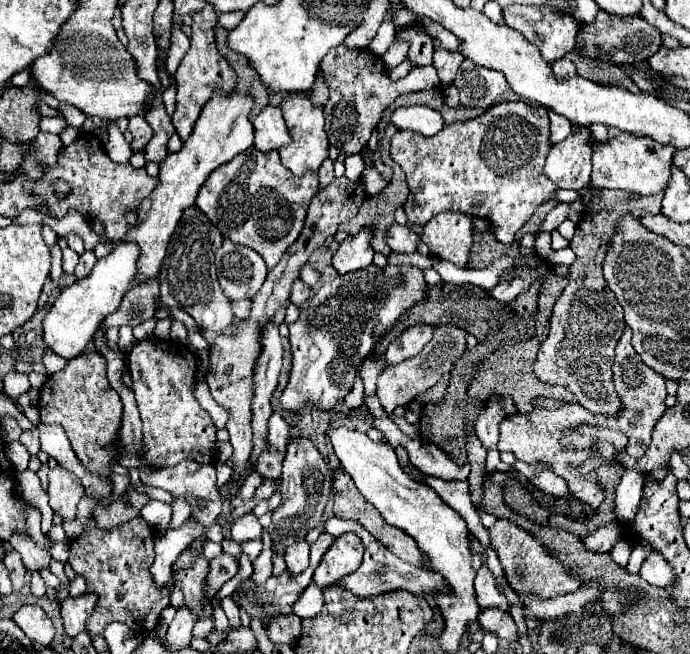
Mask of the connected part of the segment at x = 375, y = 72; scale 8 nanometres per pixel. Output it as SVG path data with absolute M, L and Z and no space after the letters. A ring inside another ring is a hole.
M345 44L329 50L327 56L321 60L321 68L329 84L329 102L325 104L325 132L329 136L329 144L345 152L347 156L361 154L365 150L385 108L389 108L389 104L393 104L397 96L401 96L403 92L439 86L439 78L433 66L413 68L407 78L391 80L381 56L373 54L367 48L355 50L347 48Z

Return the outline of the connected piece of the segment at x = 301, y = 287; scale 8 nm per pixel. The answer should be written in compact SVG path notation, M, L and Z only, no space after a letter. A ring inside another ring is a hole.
M295 280L293 288L291 288L291 302L295 306L301 306L309 298L309 292L311 292L311 288L303 280Z

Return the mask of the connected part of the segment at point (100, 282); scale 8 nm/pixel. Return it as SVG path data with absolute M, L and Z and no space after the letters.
M115 244L115 250L109 256L97 260L93 272L87 278L65 288L57 296L43 320L43 342L53 354L71 360L85 350L85 344L95 336L101 318L113 314L119 308L125 292L135 288L133 278L137 272L137 258L137 244Z

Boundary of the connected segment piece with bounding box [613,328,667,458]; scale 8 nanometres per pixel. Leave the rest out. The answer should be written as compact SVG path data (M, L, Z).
M625 328L621 340L617 342L615 348L615 360L613 360L613 384L617 390L617 396L623 404L619 418L613 418L613 424L617 424L617 428L621 428L629 442L625 446L625 454L641 458L645 454L645 450L651 444L651 432L655 428L655 424L659 422L659 418L665 414L667 406L665 406L665 378L657 372L653 372L649 366L643 364L643 360L637 356L637 352L631 346L631 330Z

